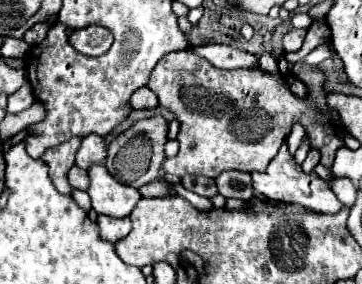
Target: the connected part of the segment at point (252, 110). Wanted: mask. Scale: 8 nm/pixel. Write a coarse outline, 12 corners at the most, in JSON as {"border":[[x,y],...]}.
{"border":[[168,54],[148,88],[180,122],[164,172],[266,170],[304,126],[330,168],[346,128],[326,76]]}

